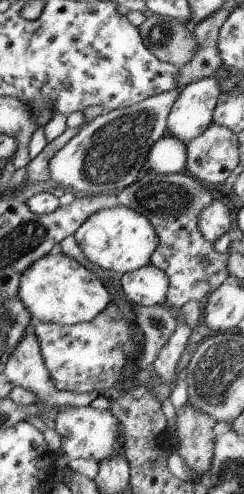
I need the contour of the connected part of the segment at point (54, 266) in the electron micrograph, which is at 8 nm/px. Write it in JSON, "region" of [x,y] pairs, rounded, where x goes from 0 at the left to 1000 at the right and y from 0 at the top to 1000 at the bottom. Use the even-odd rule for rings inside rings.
{"region":[[[242,504],[135,528],[78,561],[70,581],[70,605],[119,632],[135,652],[283,658],[373,650],[455,607],[418,569],[389,559],[381,547],[348,545]]]}

